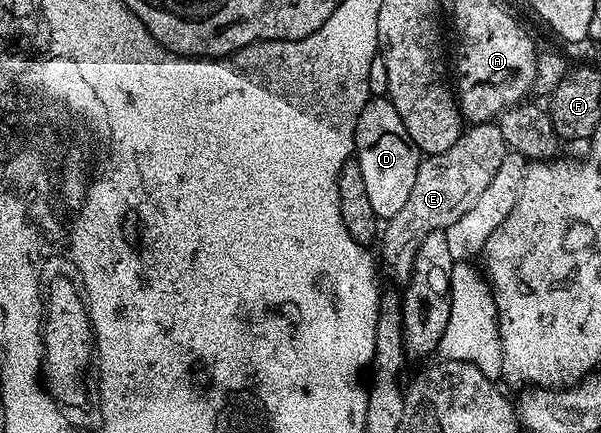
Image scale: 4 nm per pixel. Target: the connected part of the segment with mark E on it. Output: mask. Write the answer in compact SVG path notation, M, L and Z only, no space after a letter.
M491 121L470 125L459 136L459 140L455 140L455 144L447 148L447 152L422 157L419 172L415 172L411 196L407 196L401 211L387 219L379 234L379 266L384 277L386 274L387 277L394 278L398 284L409 281L411 268L415 264L415 252L419 252L423 236L431 236L431 232L436 230L446 231L455 220L459 220L471 209L491 184L506 153L507 147L500 125Z

